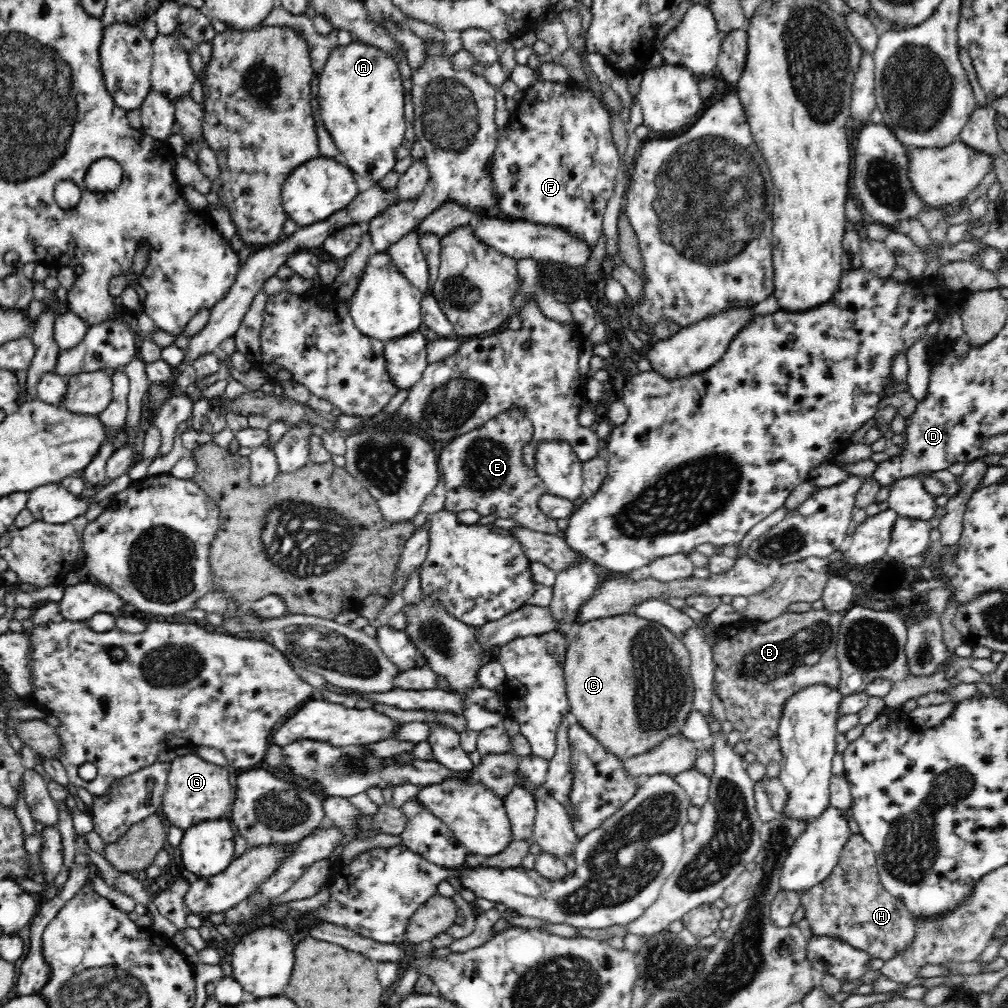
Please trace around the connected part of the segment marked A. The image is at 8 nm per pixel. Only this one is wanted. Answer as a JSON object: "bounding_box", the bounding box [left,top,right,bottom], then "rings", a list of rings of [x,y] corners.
{"bounding_box":[319,41,407,182],"rings":[[[357,41],[333,49],[319,78],[320,116],[340,150],[338,162],[364,179],[379,182],[394,171],[397,150],[407,130],[405,88],[396,60],[381,49]]]}

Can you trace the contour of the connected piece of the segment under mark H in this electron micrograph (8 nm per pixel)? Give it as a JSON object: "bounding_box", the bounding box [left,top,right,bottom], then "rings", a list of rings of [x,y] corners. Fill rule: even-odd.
{"bounding_box":[800,833,916,960],"rings":[[[852,833],[849,836],[832,874],[824,882],[802,891],[801,895],[800,905],[804,905],[804,909],[806,909],[805,918],[808,919],[812,934],[816,936],[829,936],[841,940],[858,950],[870,953],[874,959],[882,960],[890,960],[892,956],[896,956],[914,944],[916,919],[900,899],[893,897],[882,886],[874,849],[861,833]]]}

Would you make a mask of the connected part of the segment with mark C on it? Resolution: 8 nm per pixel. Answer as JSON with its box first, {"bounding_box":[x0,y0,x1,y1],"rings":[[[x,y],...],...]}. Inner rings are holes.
{"bounding_box":[563,613,694,760],"rings":[[[632,613],[619,614],[618,616],[609,616],[589,620],[580,625],[578,635],[568,643],[566,658],[563,664],[563,673],[565,678],[565,690],[567,691],[567,699],[569,700],[569,714],[573,719],[577,720],[590,735],[596,737],[600,744],[606,747],[606,751],[620,757],[624,760],[628,757],[648,752],[651,748],[659,745],[669,736],[674,736],[682,732],[688,713],[693,710],[694,700],[694,681],[690,674],[691,657],[686,646],[678,635],[675,635],[663,624],[648,620]]]}

